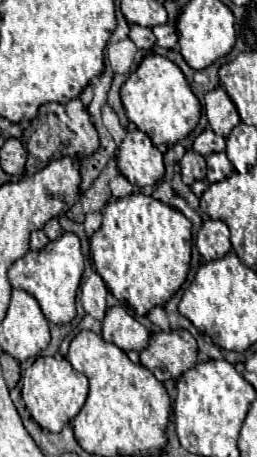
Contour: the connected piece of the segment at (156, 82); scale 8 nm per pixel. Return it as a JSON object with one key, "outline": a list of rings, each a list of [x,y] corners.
{"outline":[[[158,54],[146,56],[138,70],[128,76],[122,86],[122,104],[128,120],[134,122],[138,130],[146,132],[156,146],[176,144],[186,138],[196,128],[202,114],[200,100],[194,96],[182,70]]]}

